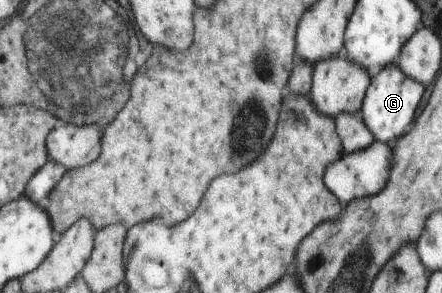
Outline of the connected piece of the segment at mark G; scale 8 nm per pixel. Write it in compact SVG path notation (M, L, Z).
M395 63L387 65L386 68L371 77L358 113L362 123L366 125L366 129L372 133L374 141L390 143L394 137L400 137L406 131L410 121L414 119L422 91L424 91L422 85L414 83L412 77L407 77Z

